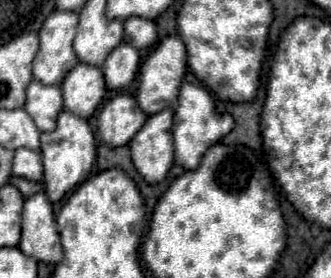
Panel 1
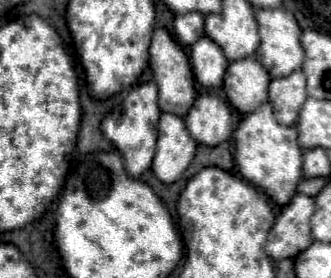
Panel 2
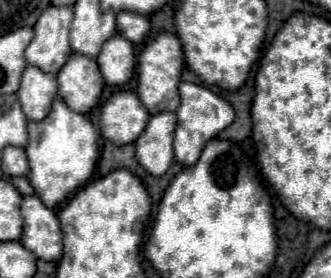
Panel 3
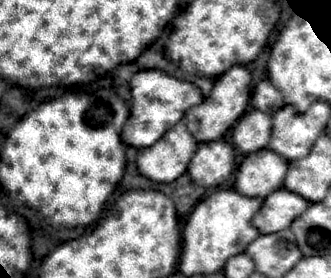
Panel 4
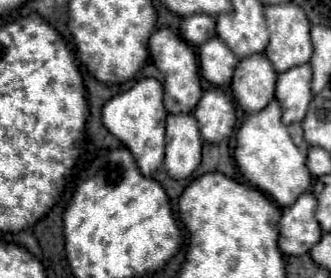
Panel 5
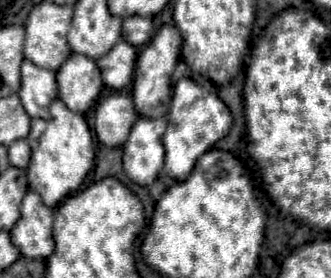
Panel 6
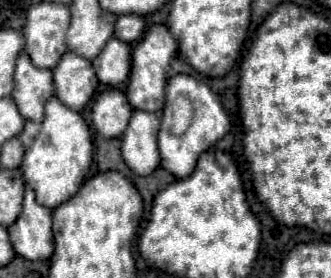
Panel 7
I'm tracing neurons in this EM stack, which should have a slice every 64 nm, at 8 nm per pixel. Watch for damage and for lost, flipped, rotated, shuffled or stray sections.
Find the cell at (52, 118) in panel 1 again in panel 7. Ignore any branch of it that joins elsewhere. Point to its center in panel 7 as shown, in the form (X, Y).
(34, 87)

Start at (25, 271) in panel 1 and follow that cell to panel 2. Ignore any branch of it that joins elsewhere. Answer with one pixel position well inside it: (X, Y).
(316, 268)

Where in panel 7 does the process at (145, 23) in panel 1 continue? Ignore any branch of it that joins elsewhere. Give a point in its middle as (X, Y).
(130, 28)

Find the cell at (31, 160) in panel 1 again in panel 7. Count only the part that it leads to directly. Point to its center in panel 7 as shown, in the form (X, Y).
(12, 153)

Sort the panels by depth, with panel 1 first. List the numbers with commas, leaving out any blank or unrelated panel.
1, 2, 3, 4, 5, 6, 7

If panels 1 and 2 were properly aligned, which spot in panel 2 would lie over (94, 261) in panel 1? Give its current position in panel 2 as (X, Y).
(229, 256)

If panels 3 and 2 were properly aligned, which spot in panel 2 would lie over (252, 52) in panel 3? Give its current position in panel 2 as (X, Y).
(84, 49)

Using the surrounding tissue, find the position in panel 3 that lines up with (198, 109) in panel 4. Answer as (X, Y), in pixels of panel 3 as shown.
(173, 92)

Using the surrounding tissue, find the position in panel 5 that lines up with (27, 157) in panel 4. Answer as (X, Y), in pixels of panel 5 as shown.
(91, 257)

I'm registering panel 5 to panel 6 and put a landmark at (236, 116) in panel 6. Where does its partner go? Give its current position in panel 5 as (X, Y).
(99, 111)

